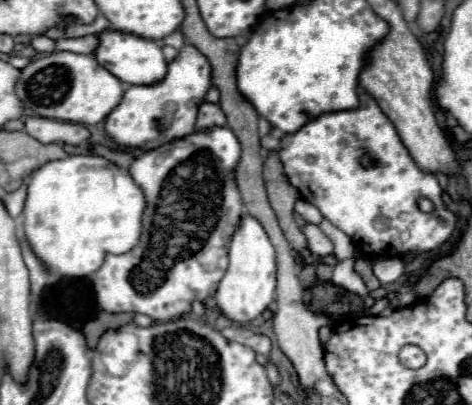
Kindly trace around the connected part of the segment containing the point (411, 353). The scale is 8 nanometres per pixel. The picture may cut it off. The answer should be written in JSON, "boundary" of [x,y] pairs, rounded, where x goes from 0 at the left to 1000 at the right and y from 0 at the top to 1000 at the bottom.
{"boundary":[[[879,852],[854,857],[850,872],[845,872],[845,886],[850,886],[850,896],[854,896],[858,906],[871,906],[871,911],[883,911],[883,906],[892,906],[892,901],[900,896],[896,867],[892,867],[888,857],[879,857]]]}

